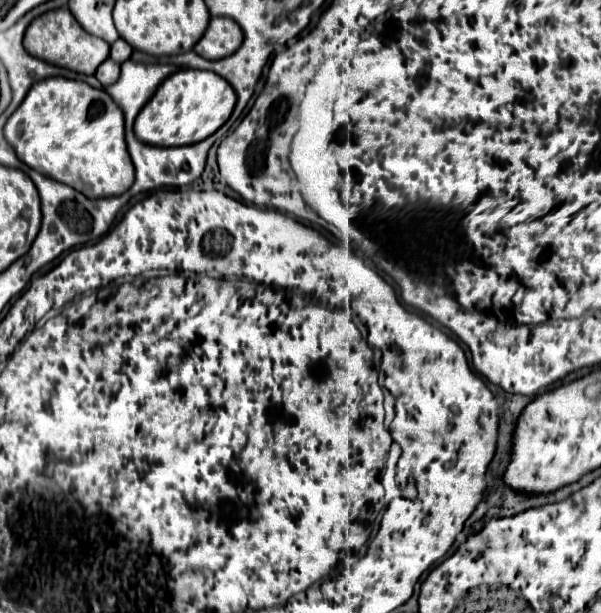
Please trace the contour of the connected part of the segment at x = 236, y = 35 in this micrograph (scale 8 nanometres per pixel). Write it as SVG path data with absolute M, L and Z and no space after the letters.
M212 18L204 38L194 46L194 52L208 60L218 60L234 54L242 44L242 30L232 18Z

